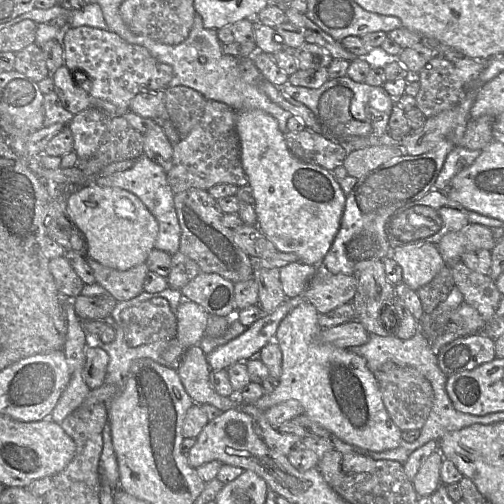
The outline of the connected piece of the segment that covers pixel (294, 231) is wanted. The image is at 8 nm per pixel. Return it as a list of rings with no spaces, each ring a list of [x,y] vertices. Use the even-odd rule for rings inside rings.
[[[258,109],[235,111],[241,163],[255,199],[258,229],[278,251],[294,253],[301,262],[318,267],[339,230],[347,195],[330,170],[305,162],[289,150],[285,135],[272,115]]]

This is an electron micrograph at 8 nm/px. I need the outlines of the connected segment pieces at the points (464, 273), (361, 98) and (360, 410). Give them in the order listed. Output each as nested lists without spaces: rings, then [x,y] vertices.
[[[462,261],[446,266],[450,268],[455,287],[463,295],[464,303],[475,308],[486,322],[493,321],[499,302],[503,297],[497,289],[495,281],[488,275],[471,270]]]
[[[347,75],[329,79],[319,88],[307,88],[286,82],[279,86],[283,93],[307,106],[323,129],[323,136],[340,144],[347,152],[380,145],[380,137],[389,130],[389,117],[396,100],[382,86],[352,80]]]
[[[303,300],[281,321],[275,335],[275,342],[279,344],[282,351],[281,377],[272,393],[264,394],[253,404],[265,411],[287,400],[296,400],[303,407],[304,414],[311,420],[349,445],[372,452],[384,452],[397,448],[402,442],[402,430],[388,414],[378,380],[370,371],[366,359],[350,350],[320,342],[317,339],[321,331],[318,322],[319,315],[313,304]]]

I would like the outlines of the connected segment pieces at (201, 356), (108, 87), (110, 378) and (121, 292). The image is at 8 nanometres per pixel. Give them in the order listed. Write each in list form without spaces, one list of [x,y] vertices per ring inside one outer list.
[[[194,345],[186,349],[179,366],[178,375],[187,393],[197,404],[210,404],[223,411],[239,409],[241,399],[221,396],[210,384],[211,368],[201,347]]]
[[[92,26],[68,27],[61,41],[64,65],[71,70],[85,71],[82,88],[92,98],[103,99],[116,107],[116,115],[129,111],[130,101],[139,93],[164,90],[173,77],[171,65],[155,59],[143,46],[131,44],[108,29]]]
[[[117,324],[117,330],[115,331],[115,338],[110,343],[103,343],[98,339],[98,335],[87,335],[86,333],[87,345],[99,346],[109,355],[105,383],[120,389],[132,363],[138,359],[149,358],[159,364],[166,365],[162,358],[162,352],[168,345],[167,339],[132,347],[126,342],[121,325]]]
[[[88,255],[85,260],[93,270],[96,283],[117,301],[132,299],[144,291],[143,283],[149,271],[145,262],[127,270],[117,270],[104,266]]]

